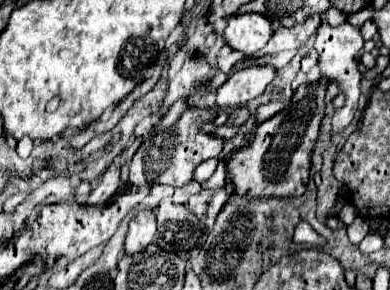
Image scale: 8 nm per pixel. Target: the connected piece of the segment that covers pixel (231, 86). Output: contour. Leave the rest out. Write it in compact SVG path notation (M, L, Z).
M244 67L230 75L216 93L218 109L242 107L250 99L264 93L266 85L274 79L274 67Z

